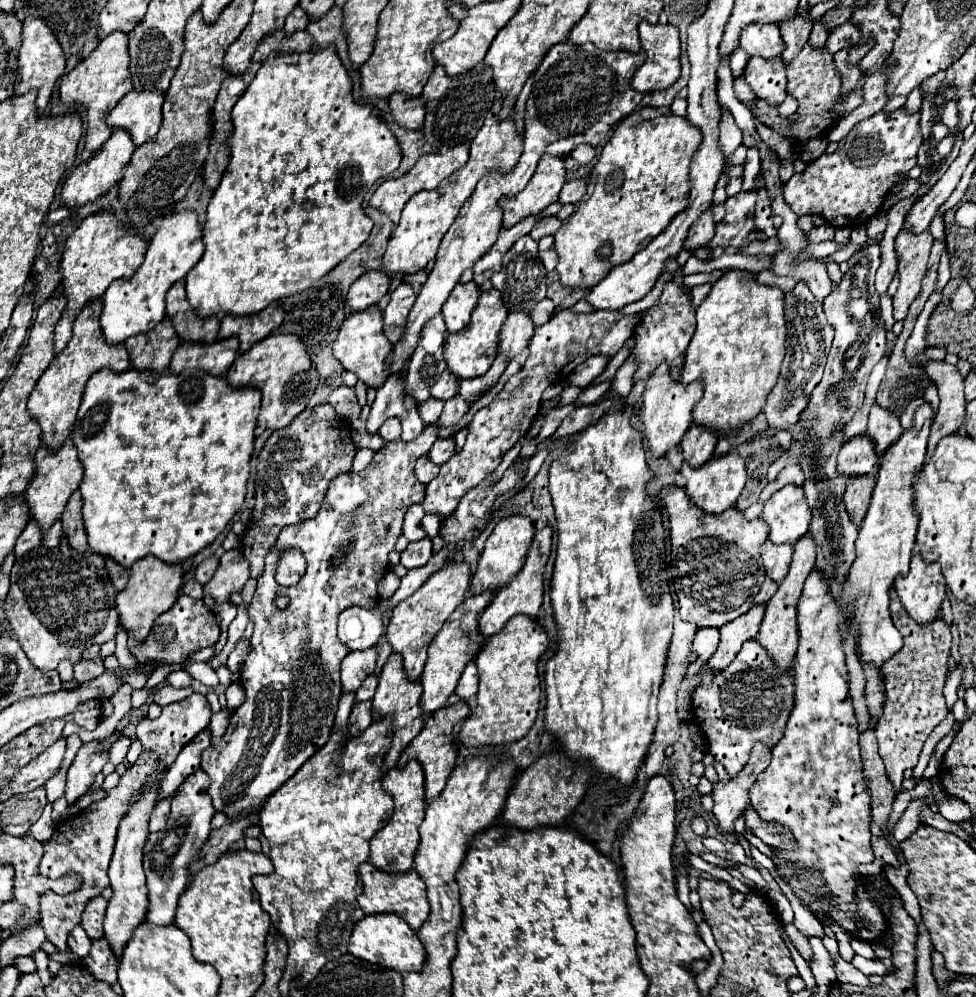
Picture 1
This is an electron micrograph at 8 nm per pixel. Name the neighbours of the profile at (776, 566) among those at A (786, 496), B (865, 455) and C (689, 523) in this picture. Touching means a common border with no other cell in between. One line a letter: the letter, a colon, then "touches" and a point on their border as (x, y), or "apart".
A: touches (779, 544)
B: apart
C: touches (762, 560)

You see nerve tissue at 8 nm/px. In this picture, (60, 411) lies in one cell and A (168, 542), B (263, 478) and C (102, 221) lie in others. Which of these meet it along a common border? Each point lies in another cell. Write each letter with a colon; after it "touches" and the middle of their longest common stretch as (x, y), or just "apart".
A: touches (85, 387)
B: apart
C: touches (74, 322)

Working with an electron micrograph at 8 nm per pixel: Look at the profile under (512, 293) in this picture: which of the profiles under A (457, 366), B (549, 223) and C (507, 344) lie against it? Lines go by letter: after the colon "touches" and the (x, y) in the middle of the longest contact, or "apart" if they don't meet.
A: touches (502, 298)
B: touches (532, 238)
C: touches (519, 311)

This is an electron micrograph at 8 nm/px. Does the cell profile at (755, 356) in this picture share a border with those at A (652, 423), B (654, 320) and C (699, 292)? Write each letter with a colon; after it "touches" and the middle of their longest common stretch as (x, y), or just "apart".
A: touches (702, 394)
B: touches (689, 343)
C: touches (705, 297)

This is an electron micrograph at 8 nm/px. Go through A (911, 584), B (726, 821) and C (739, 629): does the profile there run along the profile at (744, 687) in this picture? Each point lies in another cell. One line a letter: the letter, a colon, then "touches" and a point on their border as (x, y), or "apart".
A: apart
B: touches (750, 754)
C: touches (732, 660)

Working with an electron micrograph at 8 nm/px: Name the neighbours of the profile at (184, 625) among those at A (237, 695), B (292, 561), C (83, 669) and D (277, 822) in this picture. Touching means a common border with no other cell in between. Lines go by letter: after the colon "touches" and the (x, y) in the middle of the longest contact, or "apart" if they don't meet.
A: apart
B: apart
C: apart
D: apart

